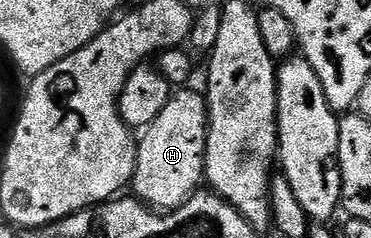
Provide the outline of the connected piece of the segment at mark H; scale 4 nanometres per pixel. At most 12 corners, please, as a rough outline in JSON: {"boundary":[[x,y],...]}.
{"boundary":[[176,90],[143,129],[130,185],[153,210],[201,187],[208,102]]}

